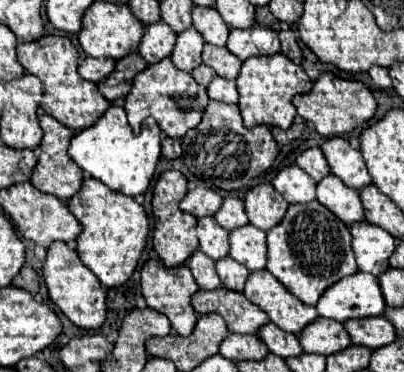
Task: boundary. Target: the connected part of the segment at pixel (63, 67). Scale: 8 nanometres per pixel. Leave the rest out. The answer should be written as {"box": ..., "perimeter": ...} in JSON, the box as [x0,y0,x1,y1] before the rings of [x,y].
{"box":[17,35,111,131],"perimeter":[[[47,35],[33,43],[19,43],[17,57],[19,57],[19,63],[25,67],[25,71],[39,77],[45,85],[41,109],[47,115],[55,117],[59,123],[67,125],[69,129],[83,131],[83,127],[91,127],[91,123],[95,123],[99,119],[99,115],[103,115],[107,111],[107,107],[111,107],[111,101],[107,101],[99,93],[95,83],[79,77],[79,73],[77,73],[79,53],[67,37]]]}

